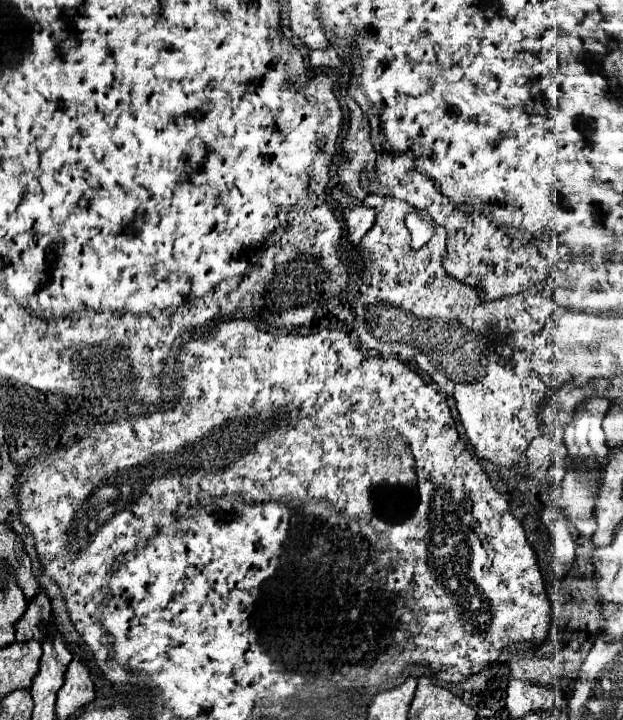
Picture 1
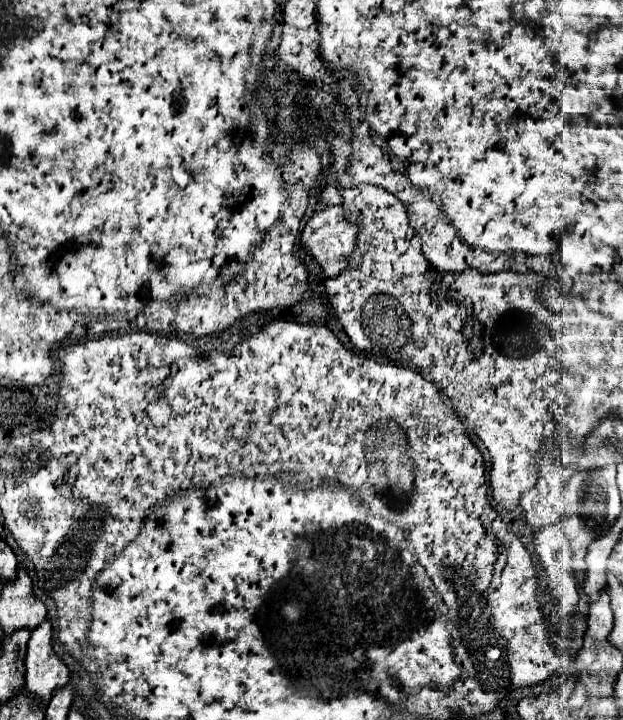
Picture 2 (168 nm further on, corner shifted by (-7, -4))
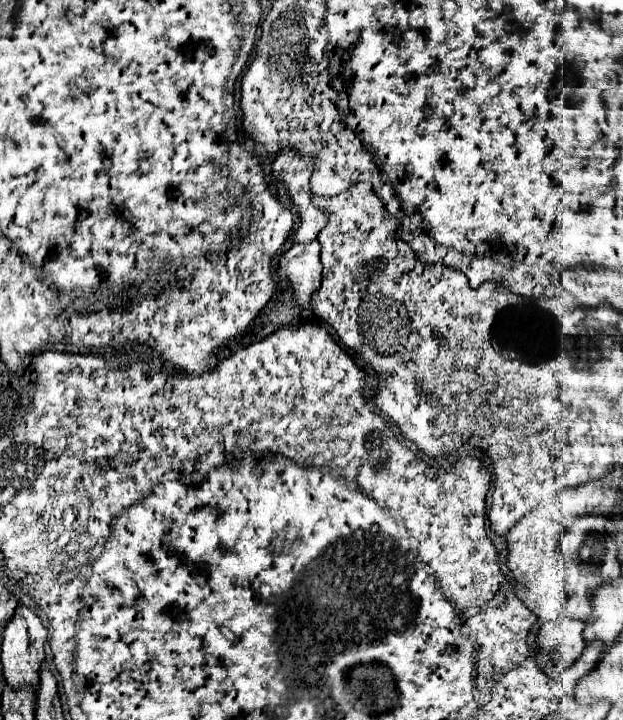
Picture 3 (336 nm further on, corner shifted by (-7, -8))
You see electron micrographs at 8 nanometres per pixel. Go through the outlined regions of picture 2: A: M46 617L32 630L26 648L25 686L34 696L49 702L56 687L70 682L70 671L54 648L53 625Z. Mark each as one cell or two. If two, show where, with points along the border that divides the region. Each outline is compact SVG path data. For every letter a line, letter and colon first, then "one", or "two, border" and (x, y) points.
A: one

